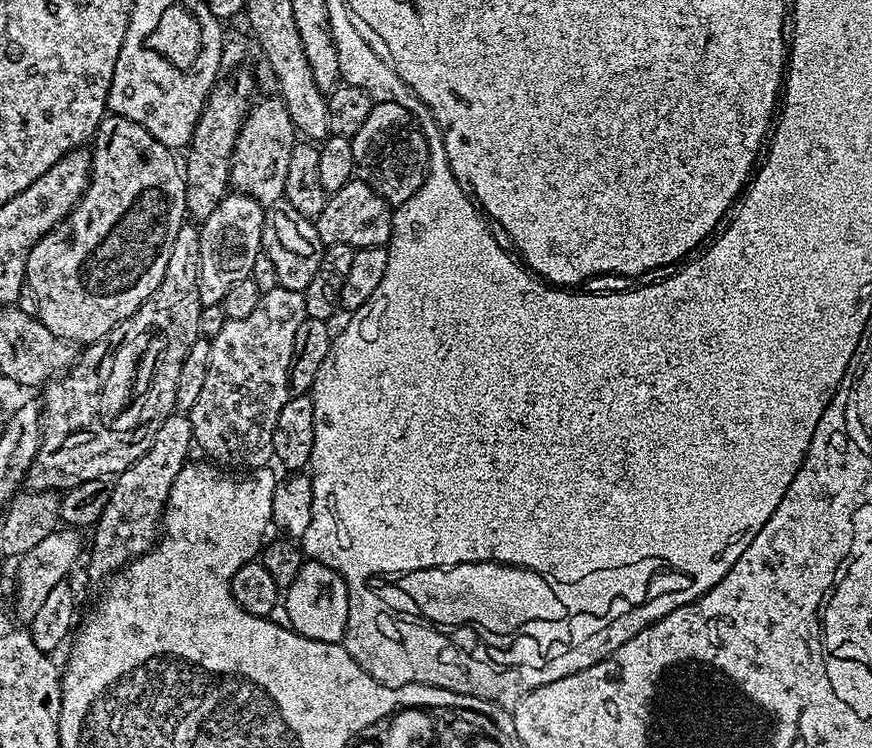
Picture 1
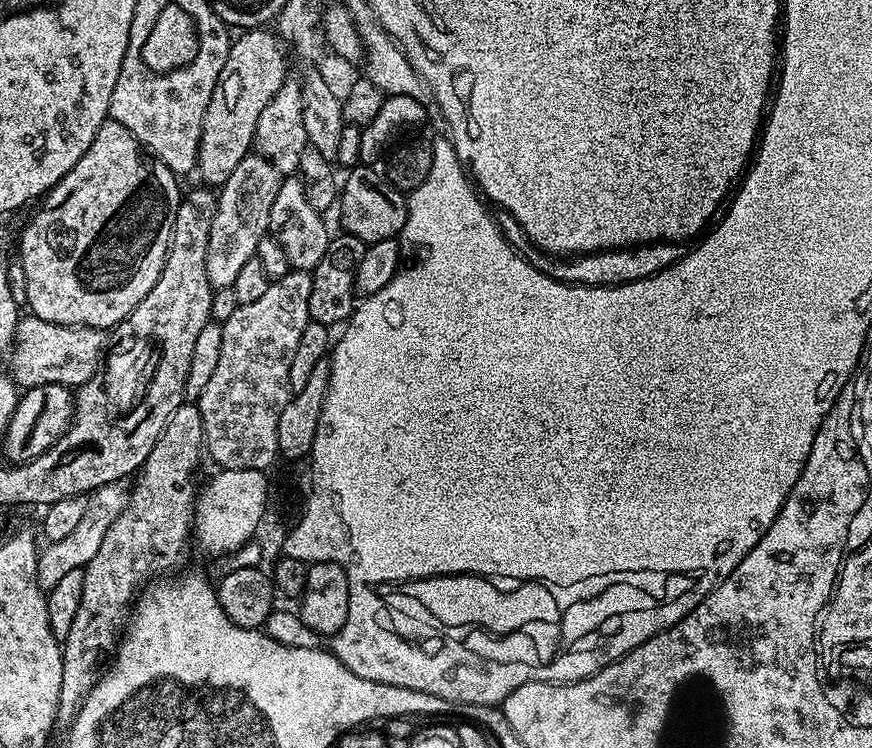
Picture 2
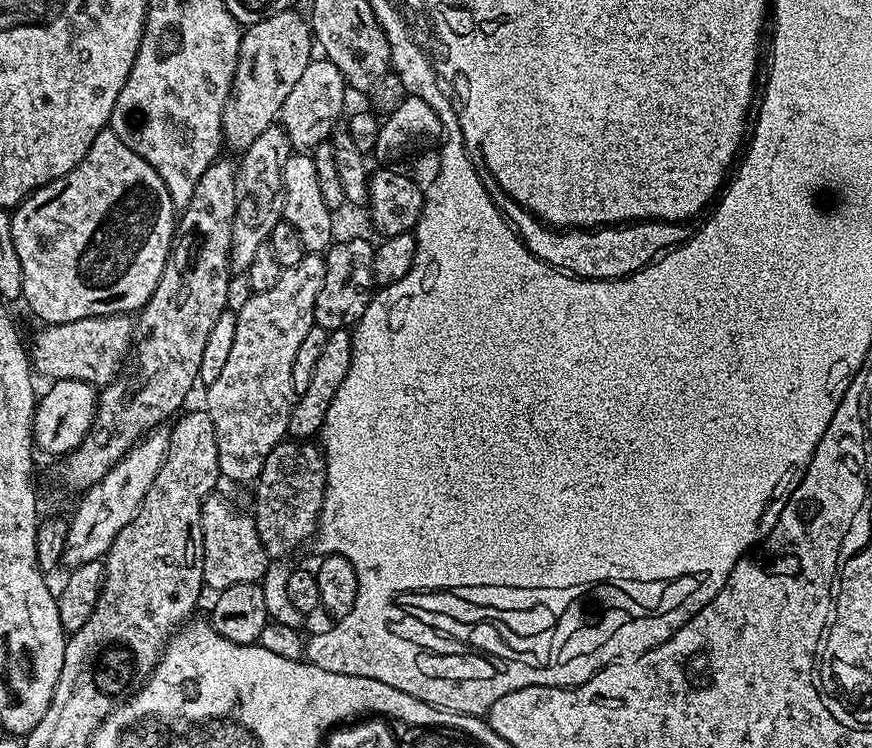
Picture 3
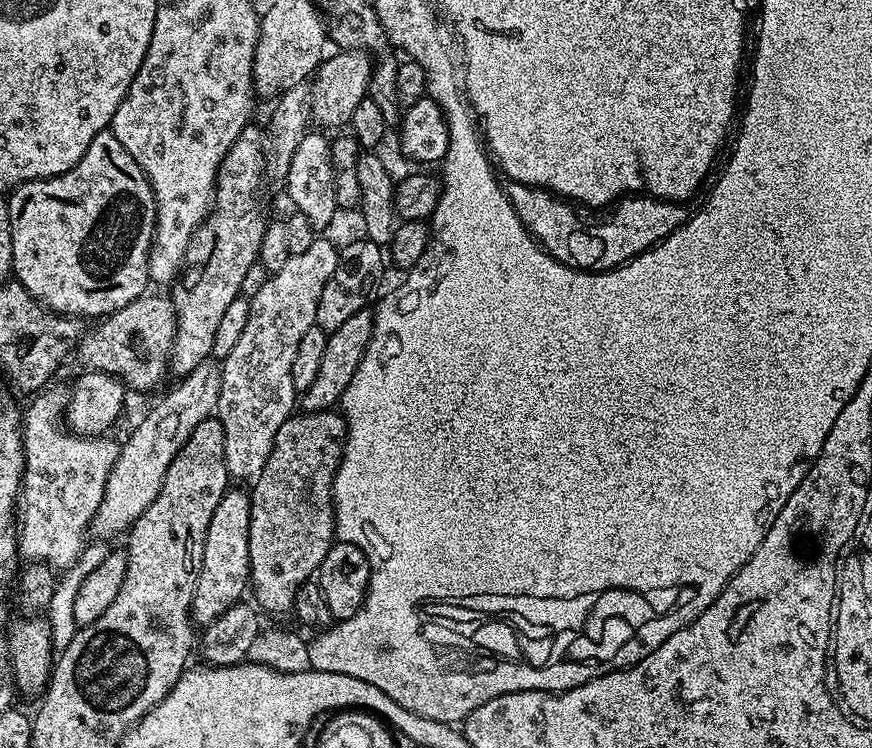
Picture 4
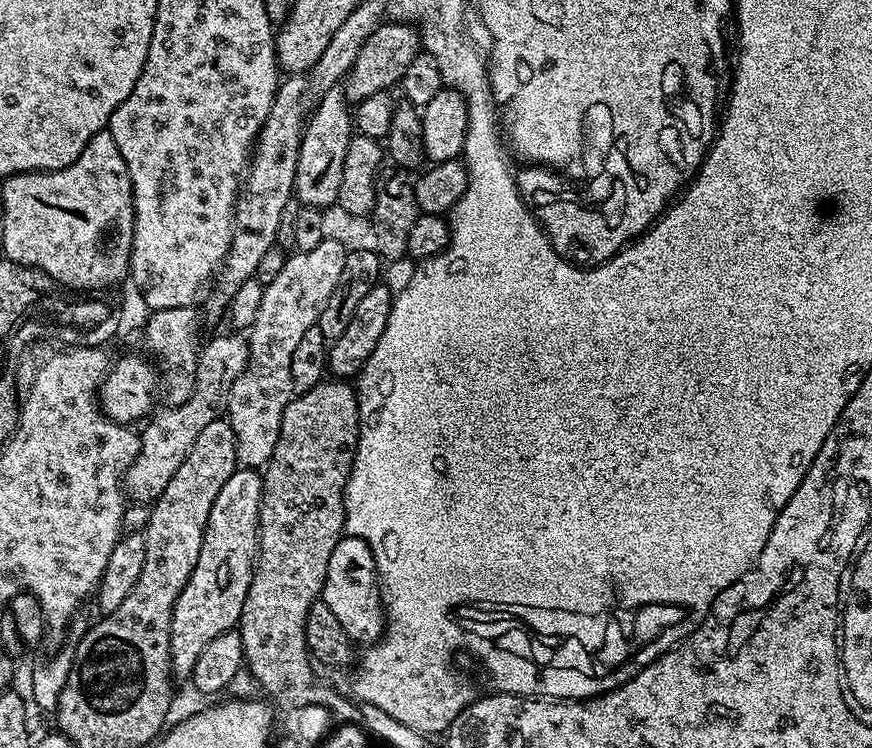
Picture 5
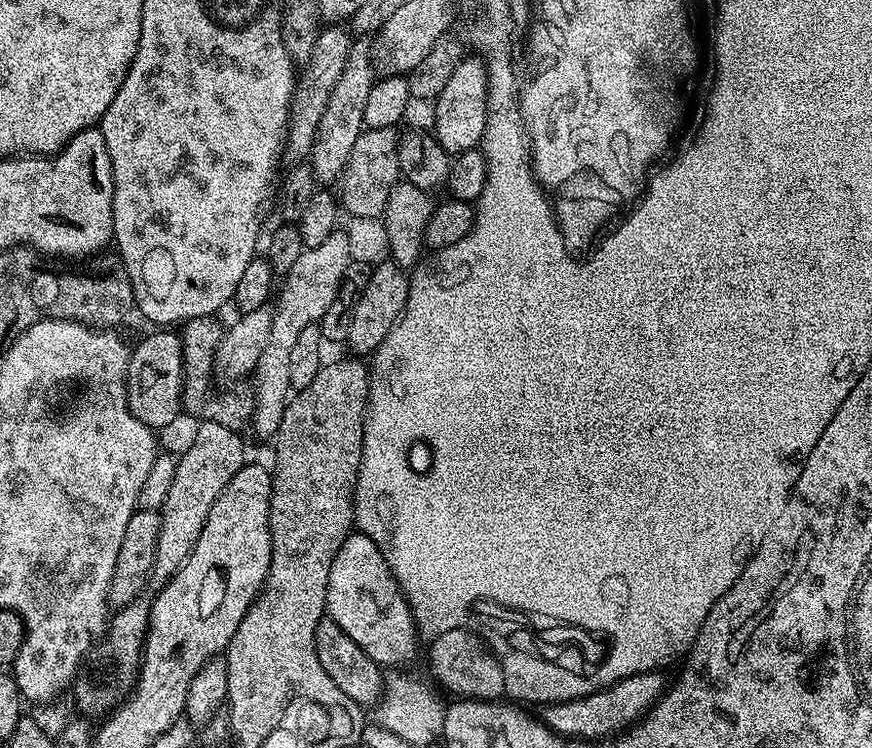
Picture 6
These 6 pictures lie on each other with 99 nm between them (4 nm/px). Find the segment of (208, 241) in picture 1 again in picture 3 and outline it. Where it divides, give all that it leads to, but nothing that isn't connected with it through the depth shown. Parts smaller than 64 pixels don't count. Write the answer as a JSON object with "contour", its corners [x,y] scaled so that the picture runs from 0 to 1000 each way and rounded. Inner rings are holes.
{"contour":[[[320,168],[300,174],[300,179],[296,179],[296,184],[291,184],[291,190],[287,190],[287,195],[279,199],[276,209],[280,210],[273,214],[271,285],[266,293],[266,341],[264,344],[264,358],[267,365],[283,365],[287,350],[291,350],[291,340],[296,336],[296,329],[305,325],[310,307],[314,307],[317,298],[325,290],[326,239],[323,238],[323,227],[328,222],[331,207],[333,194],[330,191],[330,180]]]}

